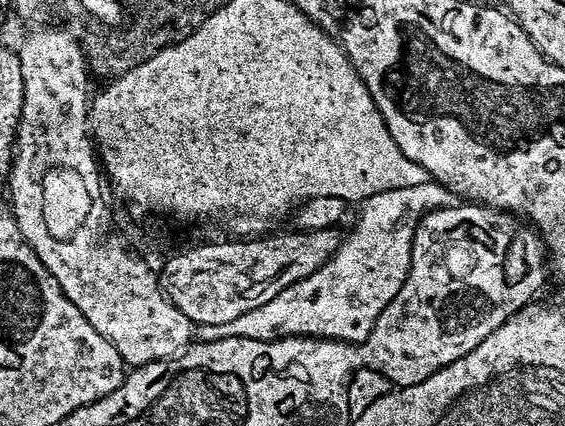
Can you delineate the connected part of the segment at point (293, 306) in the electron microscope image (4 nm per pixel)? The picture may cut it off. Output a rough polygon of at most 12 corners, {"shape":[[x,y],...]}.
{"shape":[[430,182],[368,196],[313,274],[210,340],[364,342],[399,294]]}

